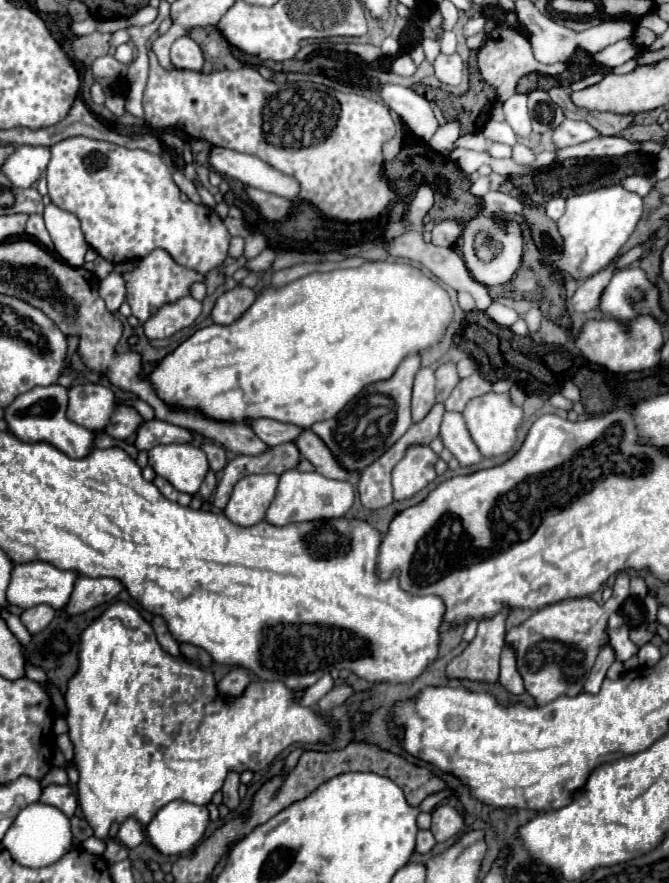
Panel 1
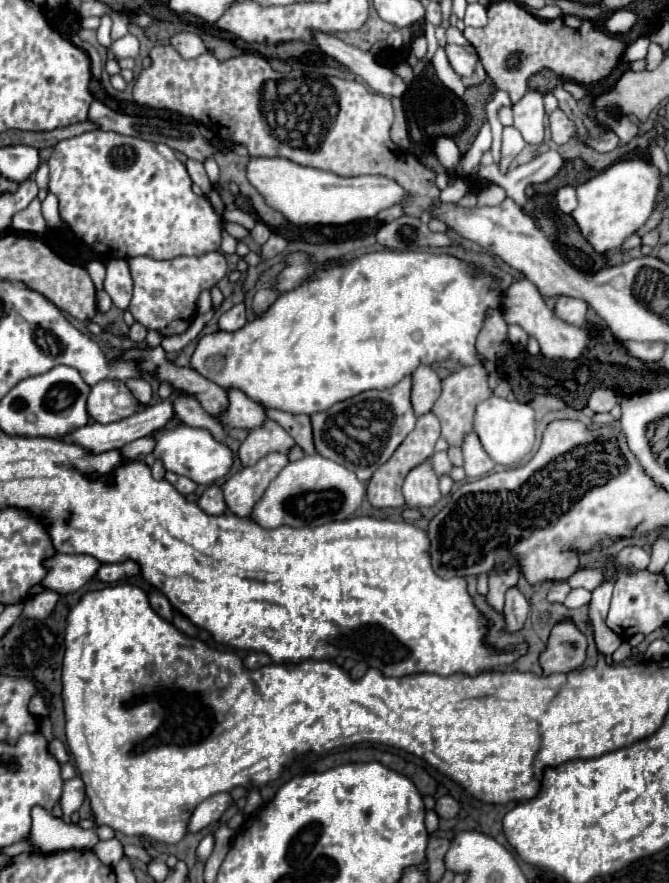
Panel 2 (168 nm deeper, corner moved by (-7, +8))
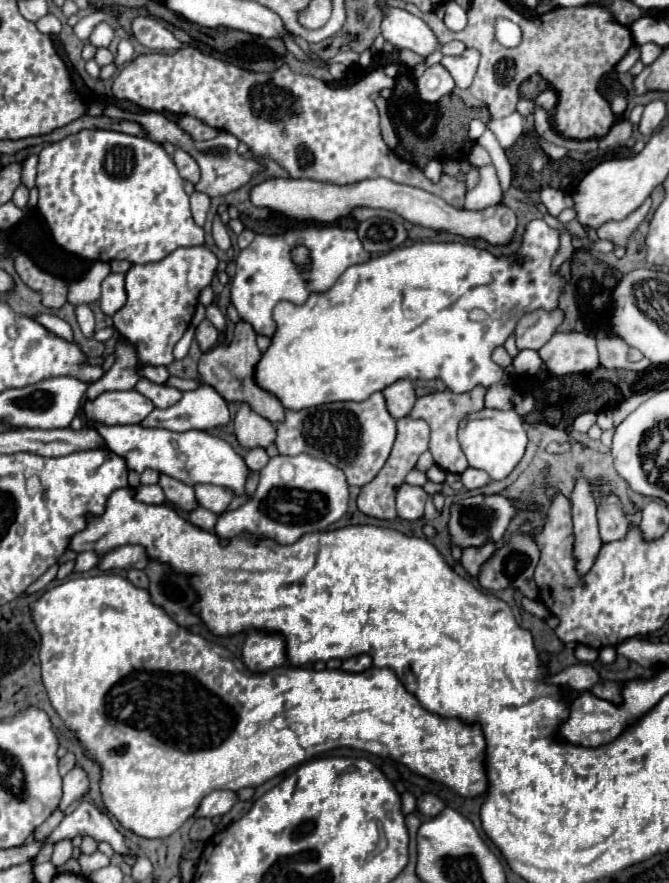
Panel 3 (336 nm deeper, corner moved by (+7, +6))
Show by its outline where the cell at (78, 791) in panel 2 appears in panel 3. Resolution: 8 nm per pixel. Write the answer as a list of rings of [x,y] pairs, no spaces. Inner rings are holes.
[[[75,765],[65,777],[63,777],[63,799],[59,809],[65,811],[75,799],[79,799],[89,787],[89,777],[87,773],[81,769],[81,765]]]

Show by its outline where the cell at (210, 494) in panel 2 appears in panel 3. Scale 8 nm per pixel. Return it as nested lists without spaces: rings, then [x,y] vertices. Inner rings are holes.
[[[199,507],[199,509],[195,509],[195,511],[189,515],[189,521],[191,521],[195,527],[203,529],[203,531],[213,531],[215,521],[217,521],[217,515],[215,515],[213,511],[209,511],[209,509]]]

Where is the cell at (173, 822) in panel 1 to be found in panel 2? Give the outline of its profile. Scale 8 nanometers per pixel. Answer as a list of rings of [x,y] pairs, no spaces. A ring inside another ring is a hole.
[[[217,793],[213,797],[205,799],[203,803],[199,803],[191,811],[191,819],[187,821],[187,831],[189,833],[199,833],[201,829],[205,829],[211,823],[219,821],[219,817],[229,807],[229,803],[231,803],[231,795],[229,793]]]

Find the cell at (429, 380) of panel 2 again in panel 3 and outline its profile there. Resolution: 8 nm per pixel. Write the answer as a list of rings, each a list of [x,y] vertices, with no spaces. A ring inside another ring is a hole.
[[[401,379],[393,385],[389,385],[387,389],[383,389],[383,397],[385,397],[385,403],[387,403],[387,411],[395,419],[409,415],[409,411],[413,409],[413,405],[417,401],[413,383],[407,381],[407,379]]]

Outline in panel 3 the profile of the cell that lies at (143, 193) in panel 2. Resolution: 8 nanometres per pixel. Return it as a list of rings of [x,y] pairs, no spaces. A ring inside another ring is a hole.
[[[111,129],[81,131],[43,147],[37,169],[39,211],[53,239],[69,253],[91,261],[125,259],[129,263],[157,263],[179,247],[203,245],[203,229],[193,221],[183,179],[165,149],[149,139]]]

